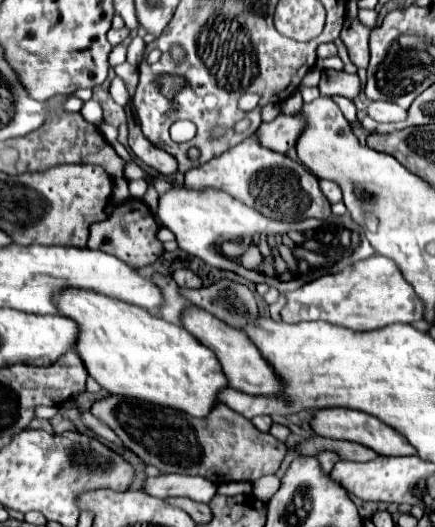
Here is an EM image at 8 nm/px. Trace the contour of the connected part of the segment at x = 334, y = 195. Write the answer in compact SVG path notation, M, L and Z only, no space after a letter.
M321 181L321 191L329 199L329 203L339 203L341 201L341 189L333 181Z

